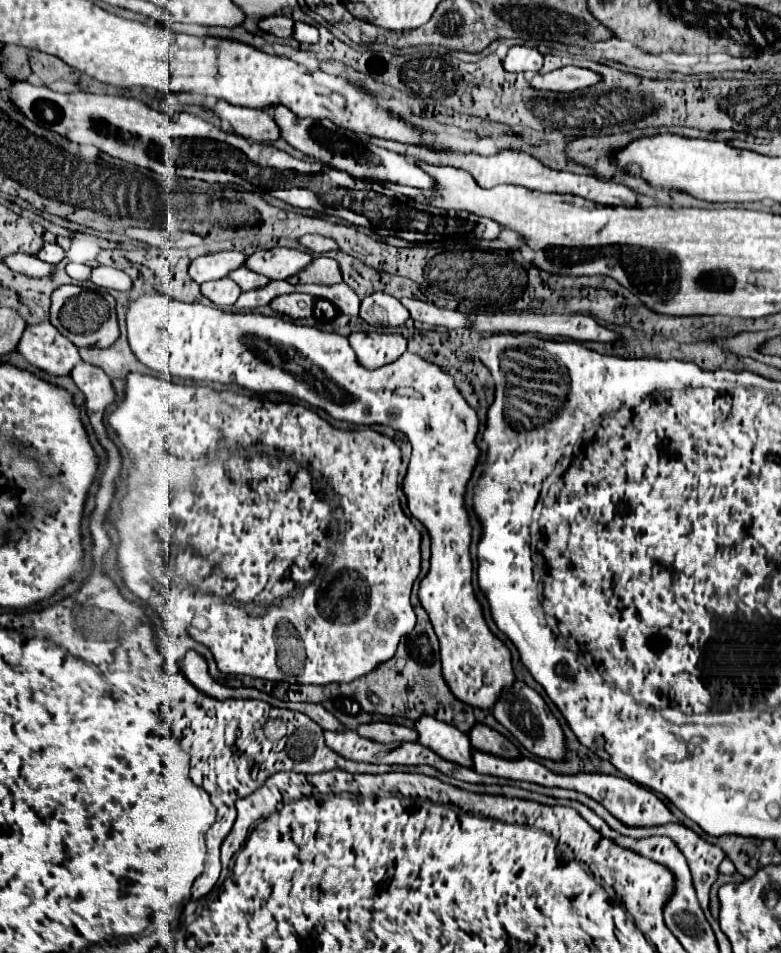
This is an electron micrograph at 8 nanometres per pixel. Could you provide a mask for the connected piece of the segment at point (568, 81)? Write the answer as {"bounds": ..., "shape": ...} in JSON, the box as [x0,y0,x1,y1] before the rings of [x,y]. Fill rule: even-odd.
{"bounds":[530,66,602,92],"shape":[[[564,66],[548,74],[536,74],[530,84],[536,86],[538,90],[550,90],[550,92],[574,92],[580,88],[594,86],[602,82],[602,74],[588,70],[588,68],[578,68],[578,66]]]}

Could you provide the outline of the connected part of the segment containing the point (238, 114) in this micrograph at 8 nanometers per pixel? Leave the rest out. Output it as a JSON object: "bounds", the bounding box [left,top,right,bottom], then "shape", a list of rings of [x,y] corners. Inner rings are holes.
{"bounds":[212,100,280,142],"shape":[[[218,100],[212,108],[214,116],[228,122],[232,130],[244,138],[252,138],[256,142],[272,142],[280,138],[280,130],[272,116],[260,108],[246,108],[246,106],[232,106],[224,100]]]}

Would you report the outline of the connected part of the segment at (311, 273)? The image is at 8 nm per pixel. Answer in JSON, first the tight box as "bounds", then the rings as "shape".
{"bounds":[288,256,342,286],"shape":[[[320,256],[320,258],[314,258],[314,262],[308,268],[304,268],[300,274],[294,274],[292,278],[288,278],[288,282],[334,286],[334,284],[342,282],[342,274],[340,274],[340,268],[336,266],[334,260]]]}

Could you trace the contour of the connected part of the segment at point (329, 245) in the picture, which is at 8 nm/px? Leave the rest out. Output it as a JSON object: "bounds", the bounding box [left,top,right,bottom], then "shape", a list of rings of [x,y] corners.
{"bounds":[300,234,338,254],"shape":[[[314,234],[302,236],[302,238],[300,238],[300,244],[302,244],[304,248],[312,250],[312,252],[318,252],[318,254],[328,252],[328,250],[336,250],[336,248],[338,248],[334,240],[326,238],[326,236],[318,236],[318,234],[316,234],[316,236],[314,236]]]}

